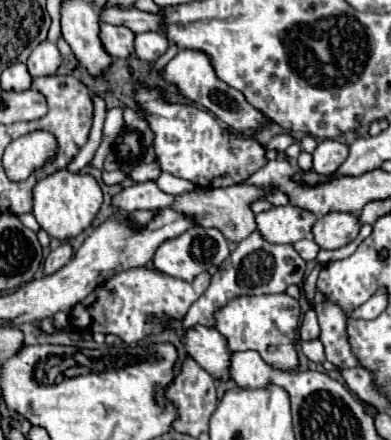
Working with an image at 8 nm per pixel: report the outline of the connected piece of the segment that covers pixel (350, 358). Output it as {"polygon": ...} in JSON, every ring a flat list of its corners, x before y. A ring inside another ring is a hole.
{"polygon":[[323,301,323,303,315,305,315,311,317,311,319,327,321,327,319,339,325,345,327,361,331,361,343,369,359,365,359,361,351,353,351,347,347,341,347,331,345,331,347,315,341,311,341,307,335,303]]}

